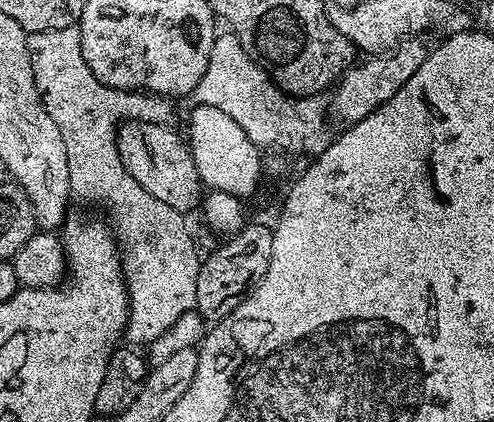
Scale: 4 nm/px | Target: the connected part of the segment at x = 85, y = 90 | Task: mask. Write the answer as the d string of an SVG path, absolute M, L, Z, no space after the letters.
M77 25L27 35L35 84L66 145L71 197L84 202L108 202L128 290L125 339L134 346L147 346L182 314L195 309L202 258L186 228L185 215L147 193L131 176L119 154L116 136L119 126L127 120L152 121L155 125L171 127L176 116L167 97L122 91L99 82L82 58L80 44Z

